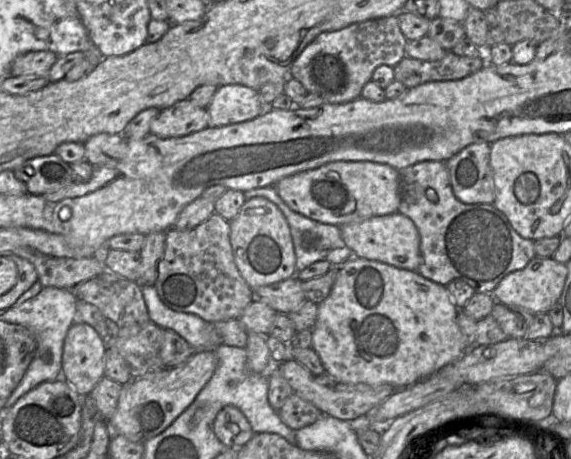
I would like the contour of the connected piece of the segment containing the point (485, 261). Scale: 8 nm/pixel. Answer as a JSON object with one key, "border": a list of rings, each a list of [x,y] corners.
{"border":[[[422,161],[399,171],[400,173],[400,204],[398,213],[405,215],[412,220],[416,226],[420,236],[420,252],[421,252],[421,264],[417,272],[435,283],[443,286],[447,286],[453,280],[463,280],[470,285],[478,293],[492,294],[499,282],[508,274],[521,270],[527,266],[527,264],[536,257],[534,242],[536,240],[527,239],[522,237],[511,225],[507,216],[499,210],[493,203],[476,203],[465,204],[459,201],[452,190],[451,181],[446,163],[443,161]]]}

